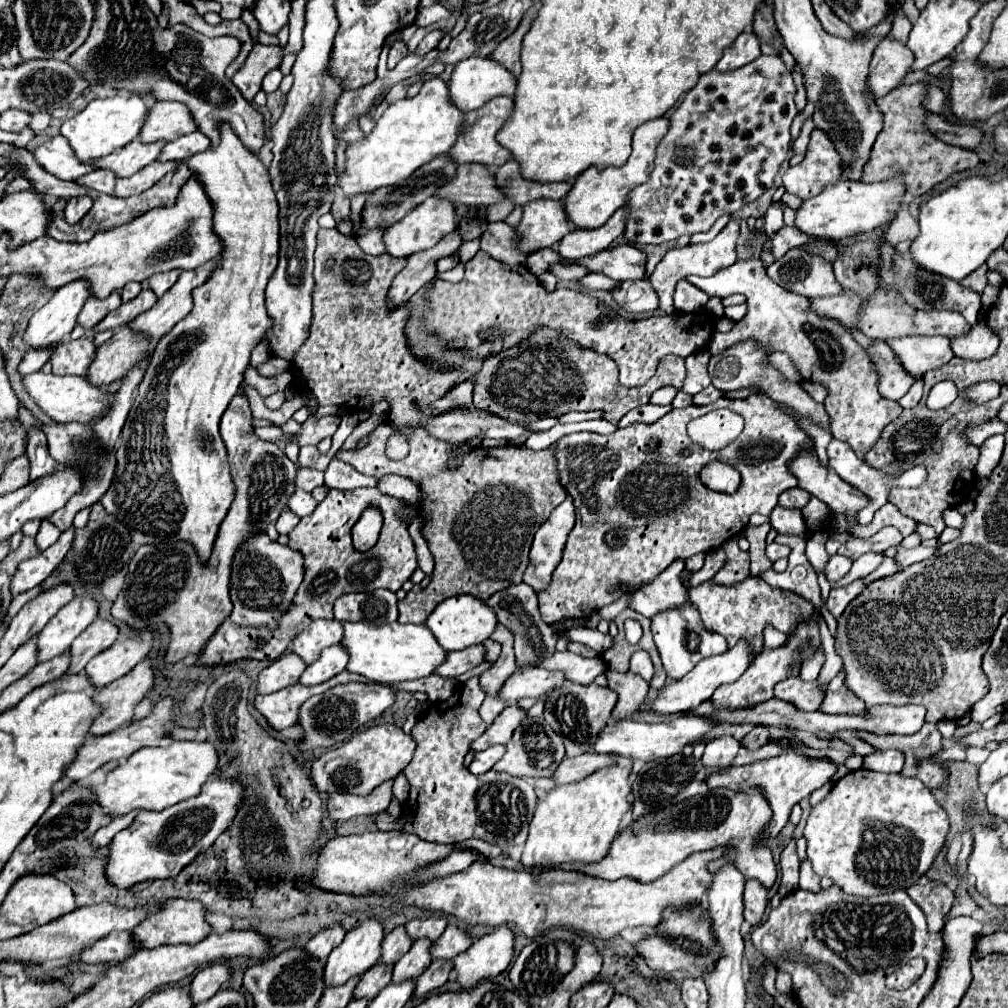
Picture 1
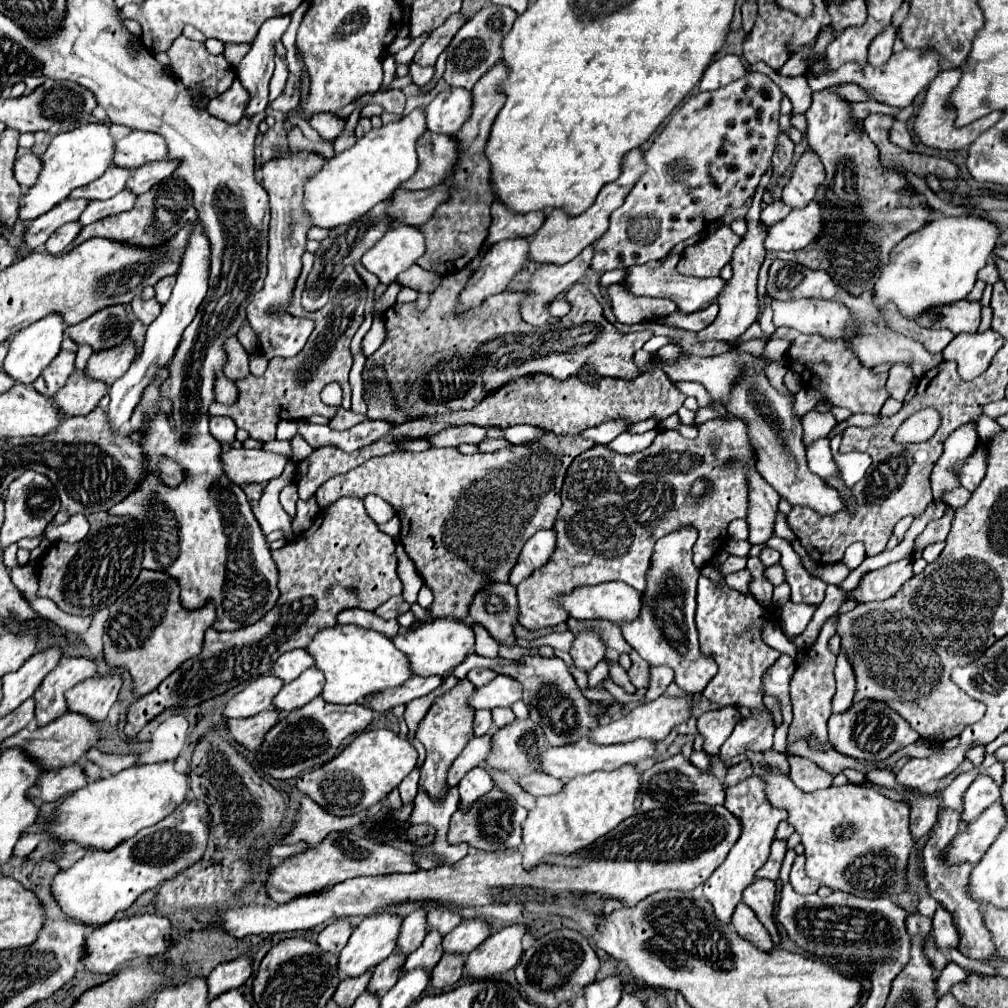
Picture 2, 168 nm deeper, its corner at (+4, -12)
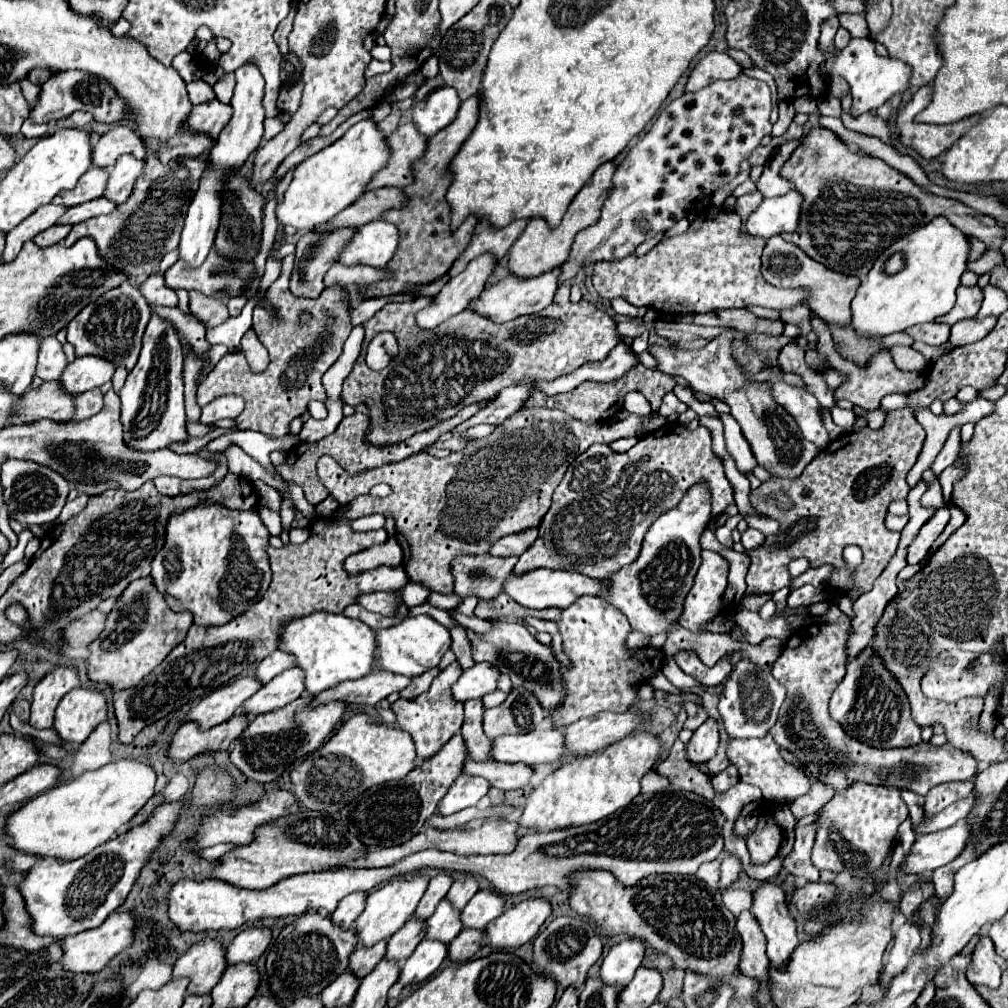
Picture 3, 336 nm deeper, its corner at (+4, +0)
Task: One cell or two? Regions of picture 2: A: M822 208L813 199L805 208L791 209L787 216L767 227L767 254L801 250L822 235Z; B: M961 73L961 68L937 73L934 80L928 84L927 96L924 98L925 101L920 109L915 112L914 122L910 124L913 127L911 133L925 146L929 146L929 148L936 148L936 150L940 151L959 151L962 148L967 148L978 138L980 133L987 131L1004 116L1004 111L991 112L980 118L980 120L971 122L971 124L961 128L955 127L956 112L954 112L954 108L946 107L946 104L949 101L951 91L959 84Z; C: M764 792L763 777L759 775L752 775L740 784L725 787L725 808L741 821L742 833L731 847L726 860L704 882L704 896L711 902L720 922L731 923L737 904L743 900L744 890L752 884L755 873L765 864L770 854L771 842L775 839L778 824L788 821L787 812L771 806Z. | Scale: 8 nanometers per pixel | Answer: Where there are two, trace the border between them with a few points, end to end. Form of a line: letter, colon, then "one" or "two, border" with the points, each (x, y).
A: one
B: one
C: one

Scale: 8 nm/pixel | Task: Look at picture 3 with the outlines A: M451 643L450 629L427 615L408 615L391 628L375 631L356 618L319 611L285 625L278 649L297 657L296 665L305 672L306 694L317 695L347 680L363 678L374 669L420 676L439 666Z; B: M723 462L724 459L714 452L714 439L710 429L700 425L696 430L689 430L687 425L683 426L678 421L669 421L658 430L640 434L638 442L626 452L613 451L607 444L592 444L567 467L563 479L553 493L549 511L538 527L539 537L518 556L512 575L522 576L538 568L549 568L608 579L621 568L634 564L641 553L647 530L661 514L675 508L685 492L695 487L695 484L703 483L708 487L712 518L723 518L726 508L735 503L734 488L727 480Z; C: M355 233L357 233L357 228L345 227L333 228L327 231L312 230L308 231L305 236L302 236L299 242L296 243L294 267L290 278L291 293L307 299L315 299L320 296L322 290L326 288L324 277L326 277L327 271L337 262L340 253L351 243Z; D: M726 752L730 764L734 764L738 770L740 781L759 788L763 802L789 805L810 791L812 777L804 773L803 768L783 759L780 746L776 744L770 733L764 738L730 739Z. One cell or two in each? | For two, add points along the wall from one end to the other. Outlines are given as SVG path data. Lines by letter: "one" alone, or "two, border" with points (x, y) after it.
A: two, border (375, 631), (377, 641), (376, 668)
B: one
C: one
D: one

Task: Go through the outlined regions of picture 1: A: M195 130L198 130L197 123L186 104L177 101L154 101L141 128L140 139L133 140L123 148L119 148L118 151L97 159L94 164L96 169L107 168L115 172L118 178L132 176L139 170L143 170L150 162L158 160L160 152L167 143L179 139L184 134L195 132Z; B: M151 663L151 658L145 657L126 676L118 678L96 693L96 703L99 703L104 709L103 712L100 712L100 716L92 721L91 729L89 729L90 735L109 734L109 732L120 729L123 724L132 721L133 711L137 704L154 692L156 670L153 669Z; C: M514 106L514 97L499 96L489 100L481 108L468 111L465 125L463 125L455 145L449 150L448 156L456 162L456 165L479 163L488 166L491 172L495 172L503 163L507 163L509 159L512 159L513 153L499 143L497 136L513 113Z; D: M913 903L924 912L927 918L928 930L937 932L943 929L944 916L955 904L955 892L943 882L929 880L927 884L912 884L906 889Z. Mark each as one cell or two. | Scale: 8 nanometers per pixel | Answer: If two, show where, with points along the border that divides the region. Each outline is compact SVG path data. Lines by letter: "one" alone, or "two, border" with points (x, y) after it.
A: two, border (139, 139), (149, 142), (160, 138), (168, 142)
B: one
C: one
D: one

